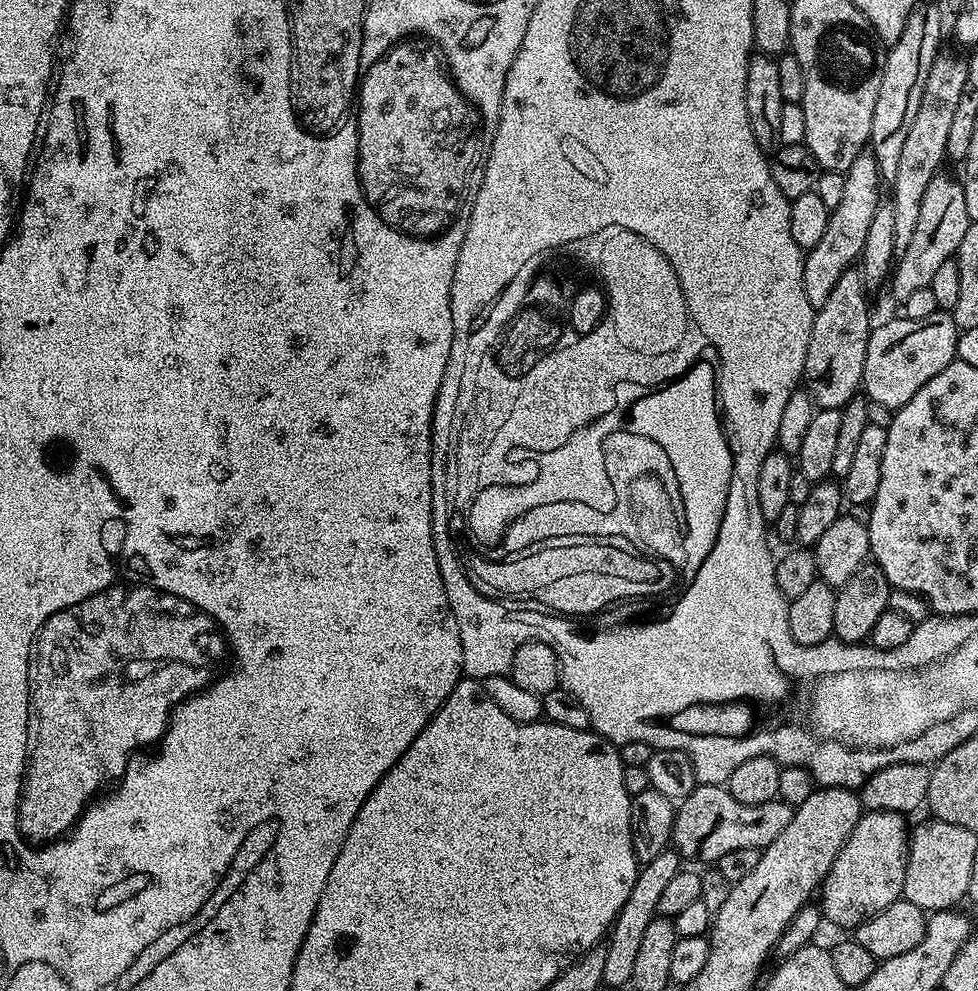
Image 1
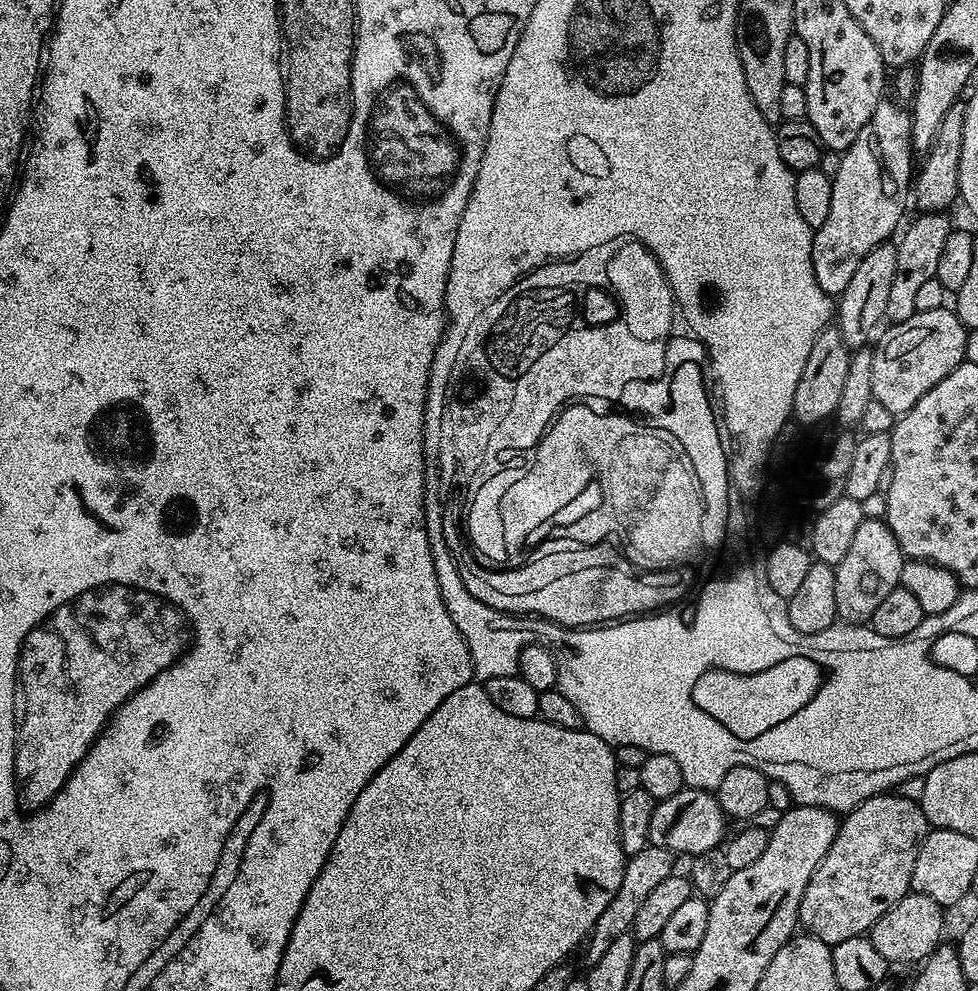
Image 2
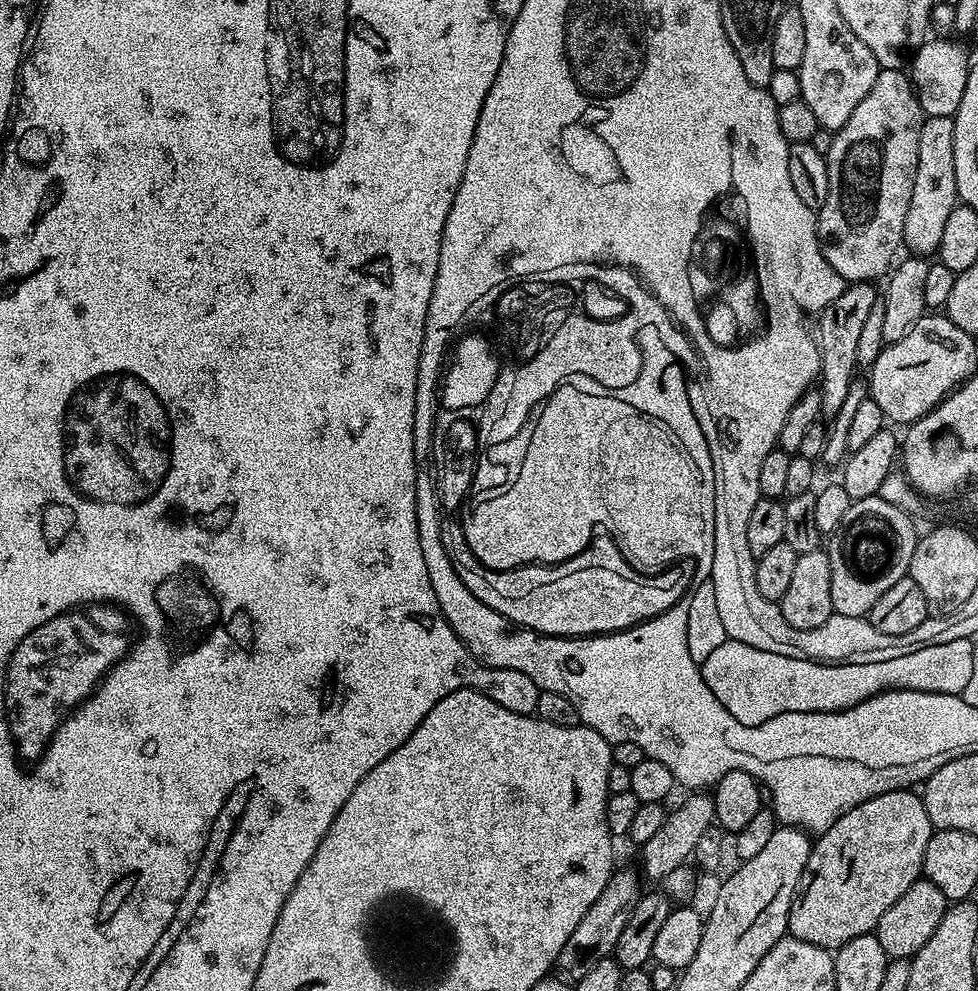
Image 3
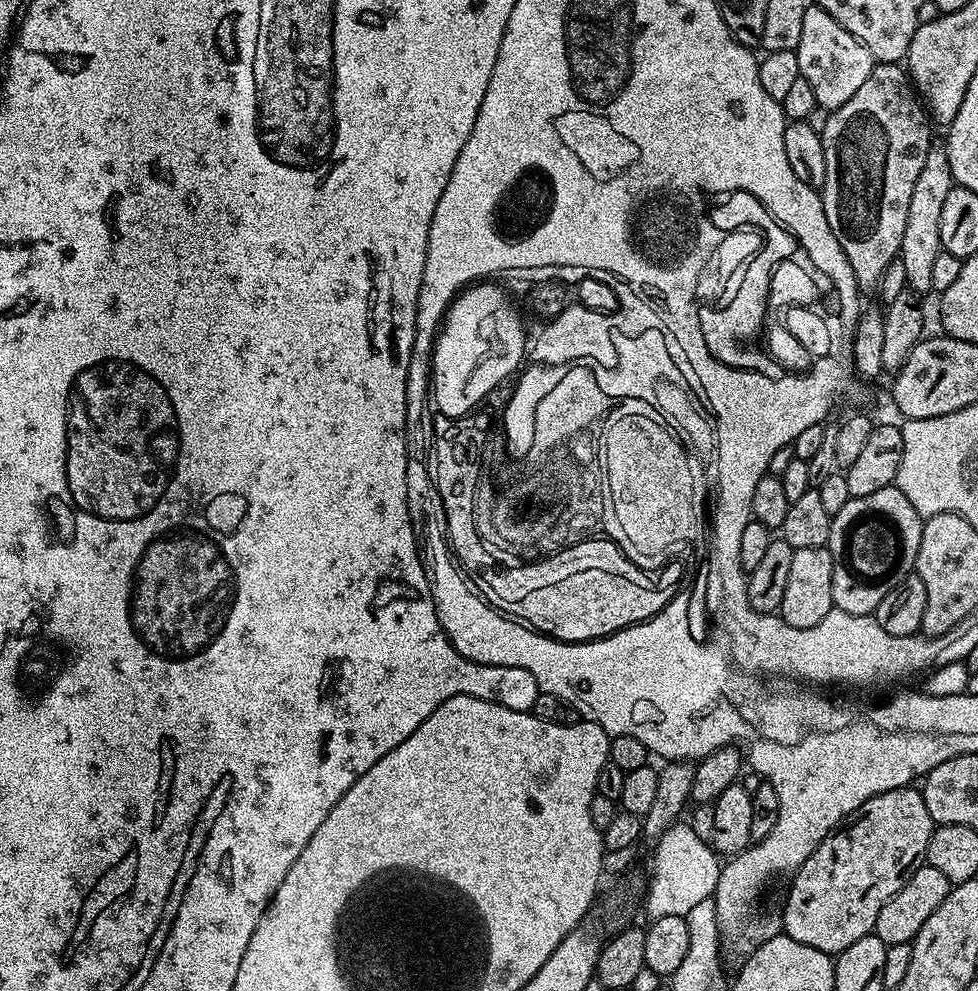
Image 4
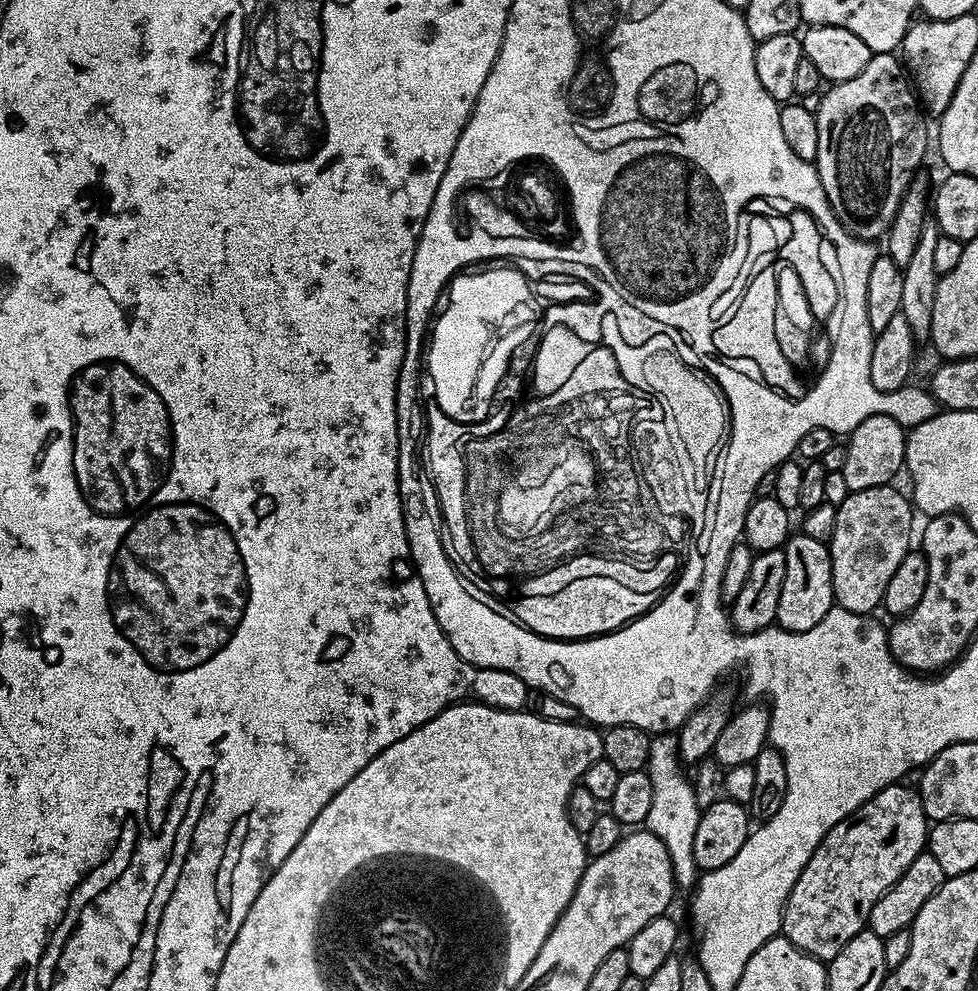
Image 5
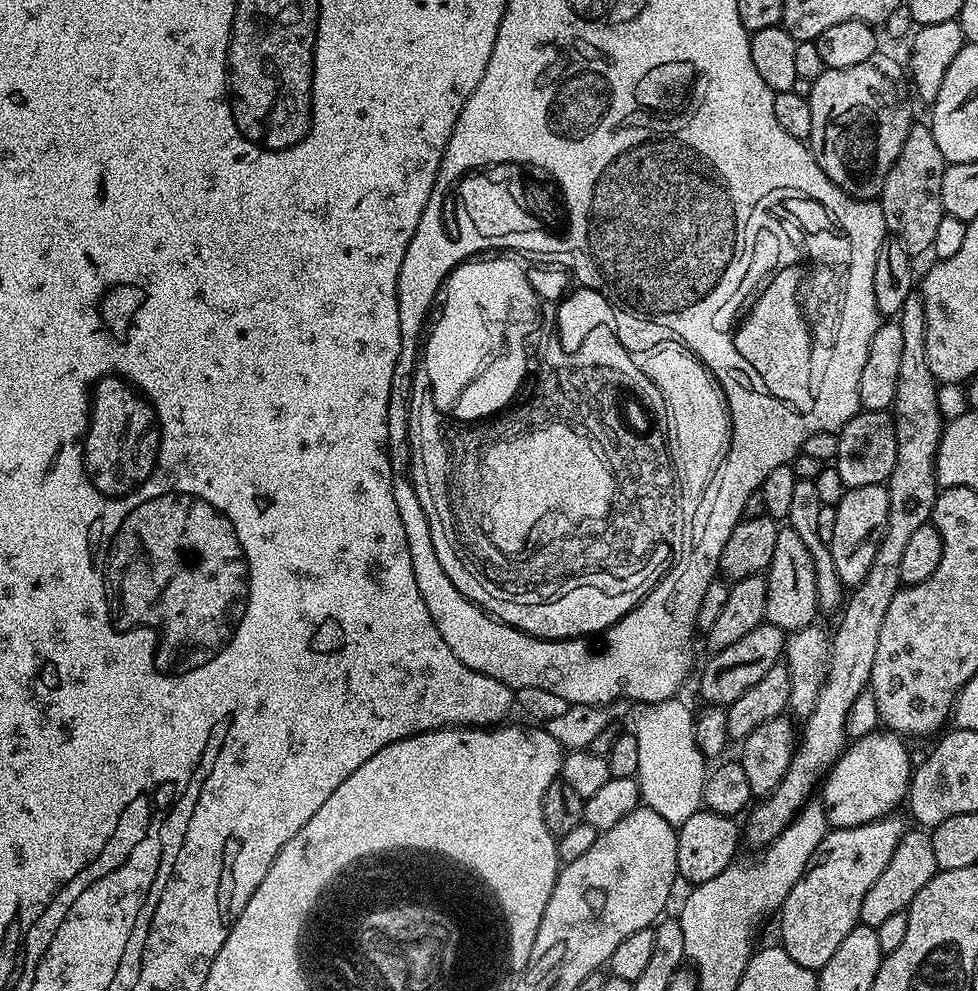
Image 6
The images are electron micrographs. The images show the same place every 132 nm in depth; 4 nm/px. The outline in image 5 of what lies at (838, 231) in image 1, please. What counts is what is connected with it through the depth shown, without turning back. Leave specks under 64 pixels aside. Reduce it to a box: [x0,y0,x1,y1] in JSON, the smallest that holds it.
[814,52,928,242]

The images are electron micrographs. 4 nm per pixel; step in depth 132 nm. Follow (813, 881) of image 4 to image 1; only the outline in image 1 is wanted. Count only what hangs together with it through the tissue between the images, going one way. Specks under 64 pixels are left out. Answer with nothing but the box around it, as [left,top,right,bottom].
[822,811,910,930]

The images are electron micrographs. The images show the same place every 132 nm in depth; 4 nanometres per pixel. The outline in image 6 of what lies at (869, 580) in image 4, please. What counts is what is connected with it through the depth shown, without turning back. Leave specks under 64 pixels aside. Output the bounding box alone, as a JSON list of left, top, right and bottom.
[830,484,890,586]

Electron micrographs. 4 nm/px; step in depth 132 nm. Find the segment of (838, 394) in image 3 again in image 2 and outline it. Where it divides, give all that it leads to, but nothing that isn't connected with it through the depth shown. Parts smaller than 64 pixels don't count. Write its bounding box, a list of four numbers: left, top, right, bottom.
[834,242,898,350]

